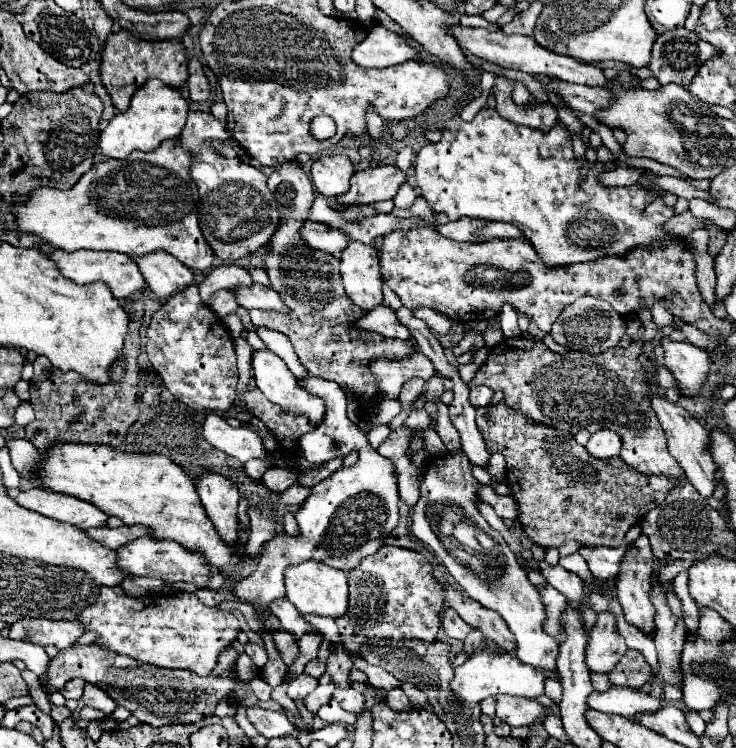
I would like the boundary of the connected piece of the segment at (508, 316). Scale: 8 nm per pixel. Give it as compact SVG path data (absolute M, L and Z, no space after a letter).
M505 304L499 317L504 338L521 337L521 331L518 327L518 314L512 306Z

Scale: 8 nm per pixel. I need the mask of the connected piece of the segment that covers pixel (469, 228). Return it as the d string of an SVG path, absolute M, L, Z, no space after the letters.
M461 218L459 222L449 222L449 224L435 224L433 228L439 230L445 238L457 240L457 242L469 242L471 234L479 230L479 226L485 226L485 222L471 222L471 218Z

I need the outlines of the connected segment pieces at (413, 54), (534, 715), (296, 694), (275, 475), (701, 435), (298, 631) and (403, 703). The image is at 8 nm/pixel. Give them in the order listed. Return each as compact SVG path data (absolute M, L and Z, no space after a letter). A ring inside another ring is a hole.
M377 24L369 36L353 50L353 58L363 68L389 68L407 60L417 60L419 52L407 40Z
M503 694L503 698L497 698L497 716L511 728L531 726L535 722L543 724L547 714L549 712L545 710L545 706L541 706L537 700L511 698L505 694Z
M301 674L301 676L297 676L291 684L289 684L289 690L287 690L287 696L291 698L291 700L303 700L311 690L315 690L315 686L317 686L317 680L313 678L313 676L309 676L309 674Z
M267 470L263 476L263 484L271 490L281 494L295 482L295 472L293 470Z
M653 392L651 394L651 402L653 402L653 410L661 422L661 428L665 430L665 436L667 436L667 450L675 456L675 460L679 462L679 466L683 468L687 480L697 488L697 492L703 496L703 498L709 498L713 496L715 488L717 488L717 482L715 482L715 472L717 472L717 466L709 454L709 434L707 430L687 414L687 410L679 408L677 404L665 400L661 394Z
M279 598L279 600L271 602L271 612L277 616L281 626L287 632L291 632L295 638L301 638L303 634L307 634L313 628L311 624L305 622L305 618L299 614L299 610L287 598Z
M395 688L395 690L389 690L389 706L393 710L409 710L411 708L411 702L407 700L407 694L401 690L401 688Z

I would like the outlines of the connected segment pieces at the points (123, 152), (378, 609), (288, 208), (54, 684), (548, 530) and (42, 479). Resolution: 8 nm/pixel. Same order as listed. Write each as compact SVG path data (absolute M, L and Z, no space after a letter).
M147 80L131 98L131 106L127 112L117 114L107 128L101 132L99 148L101 154L109 158L127 158L133 150L151 152L155 150L163 140L175 138L181 134L189 114L189 102L183 98L183 94L163 84L161 80Z
M383 544L373 556L361 558L359 574L349 570L349 608L347 614L335 618L339 628L339 644L333 644L331 656L327 658L326 672L319 678L319 688L311 692L303 704L307 710L317 712L321 704L331 700L336 688L349 688L349 674L355 668L353 658L361 654L361 646L367 640L423 640L435 642L441 628L441 612L445 608L443 588L433 576L431 562L413 550Z
M293 160L285 162L281 168L275 168L267 180L267 186L279 204L281 222L267 244L265 272L269 276L269 288L285 298L289 312L251 310L251 322L255 328L267 326L283 332L291 340L295 354L299 356L299 362L305 366L307 374L337 382L341 388L349 390L361 402L359 414L367 418L367 414L373 412L367 402L379 396L379 384L371 376L369 364L375 358L407 358L415 354L415 342L385 338L353 326L353 322L363 316L365 310L359 310L359 306L347 298L339 274L339 260L331 254L311 248L299 234L299 228L309 220L309 210L315 200L313 184L299 164Z
M77 644L61 650L51 662L39 684L45 694L61 690L71 678L83 678L91 684L101 686L119 706L127 708L141 724L169 726L169 724L197 724L207 716L213 716L215 706L235 694L235 682L229 680L227 672L215 670L207 678L199 678L187 670L165 670L159 666L143 664L135 658L111 652L99 644Z
M505 402L497 406L477 408L477 428L487 442L491 454L501 452L507 460L507 484L513 498L519 504L519 522L523 532L543 548L557 548L565 540L577 540L583 546L609 546L615 548L623 542L627 530L639 524L647 512L661 506L667 492L675 486L673 478L665 474L641 474L635 468L623 464L621 458L593 460L591 454L579 446L571 434L559 432L551 426L535 426L523 420L523 416L511 410Z
M55 442L43 452L43 460L39 462L37 470L39 486L51 492L75 496L79 500L95 504L99 510L103 510L107 516L121 518L127 526L145 524L155 530L153 538L171 538L179 542L181 546L187 546L191 550L203 550L207 554L207 562L215 566L215 570L235 570L239 568L239 562L243 556L239 556L241 546L229 548L225 542L221 542L215 526L207 518L203 504L199 502L199 496L195 492L195 486L187 472L173 464L167 456L161 454L131 454L131 452L119 452L105 444L75 444L75 442Z

